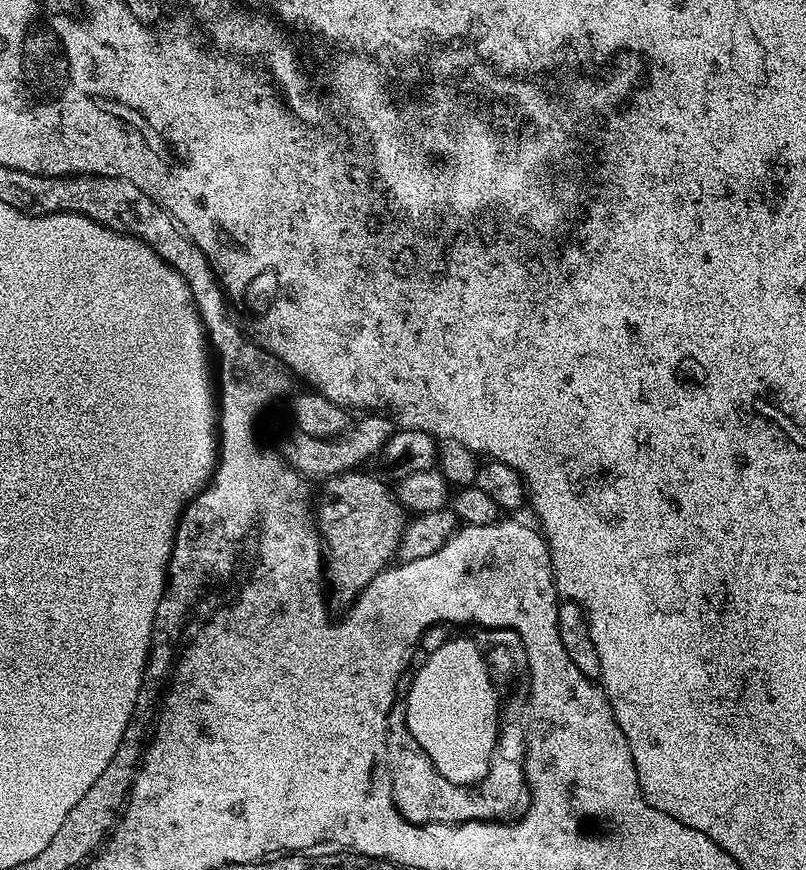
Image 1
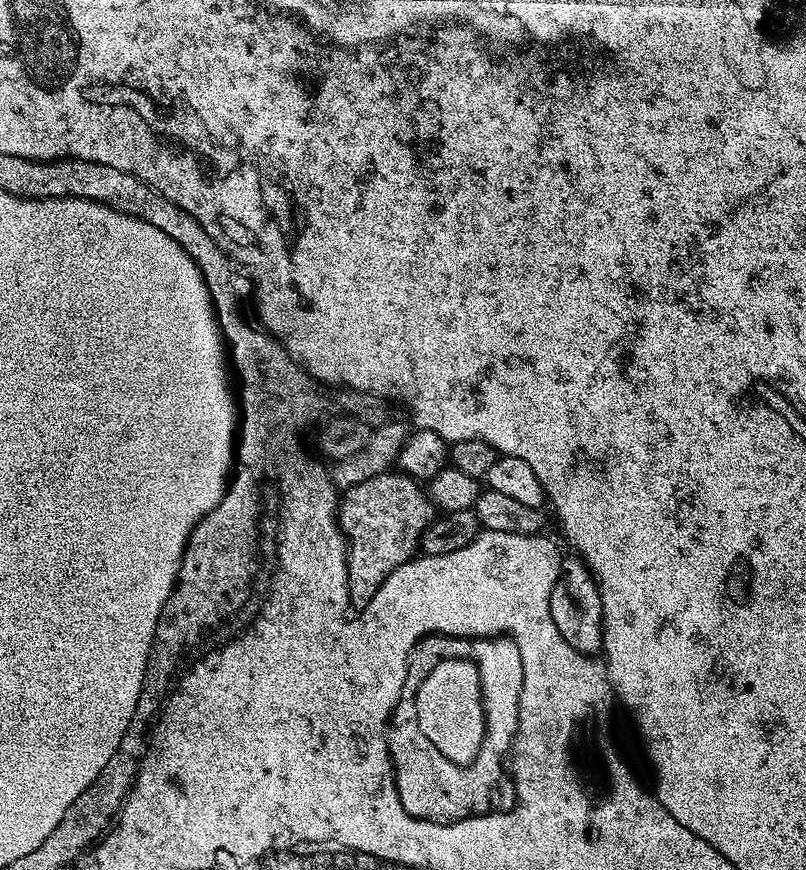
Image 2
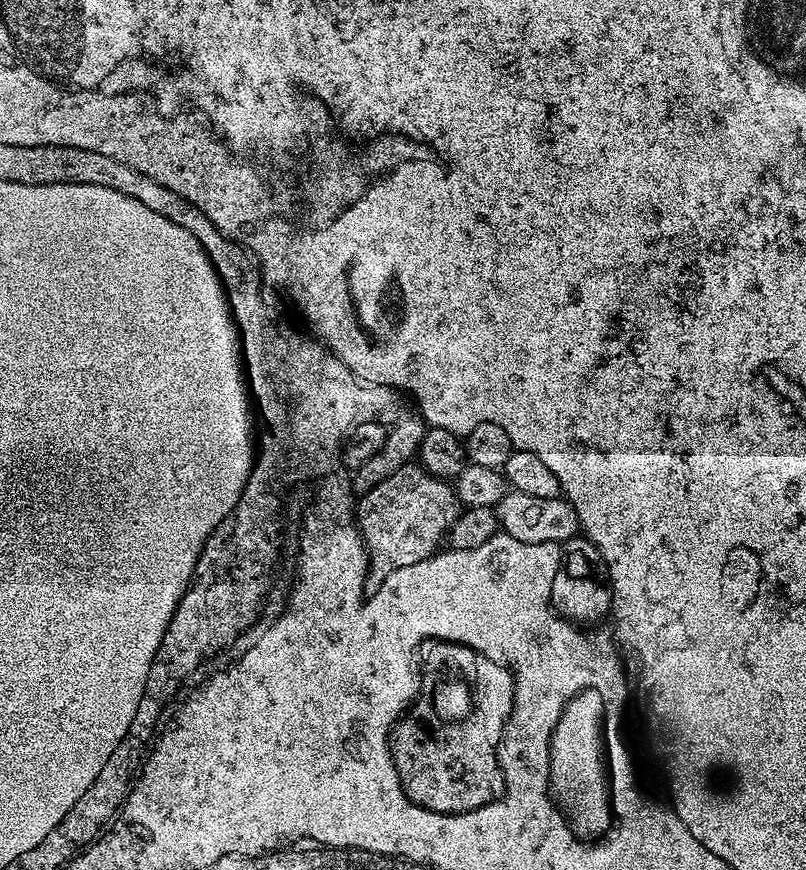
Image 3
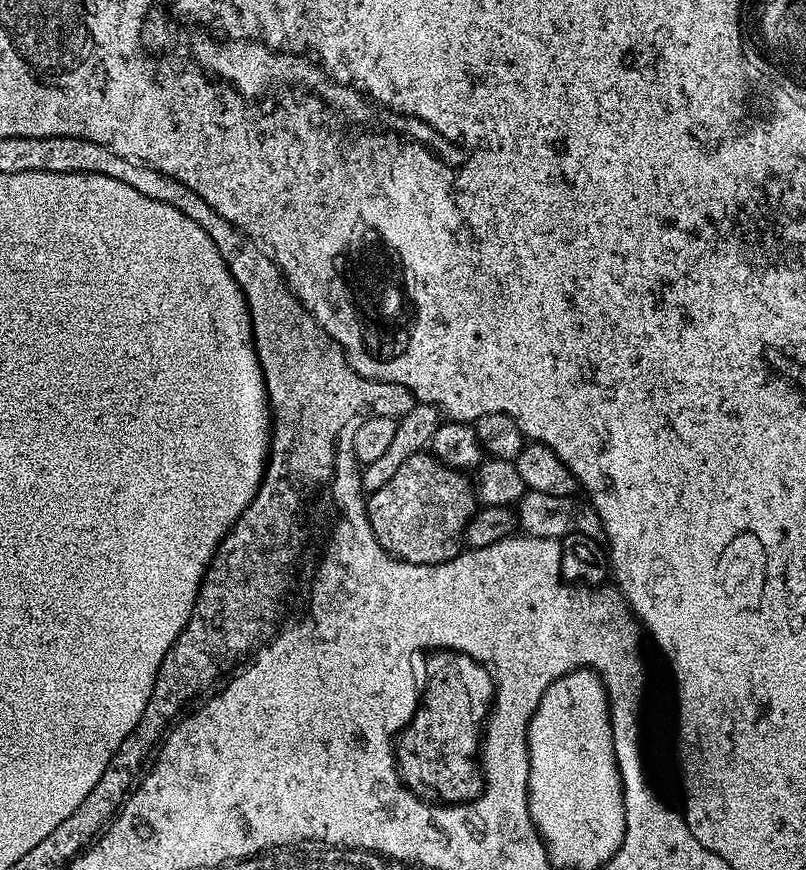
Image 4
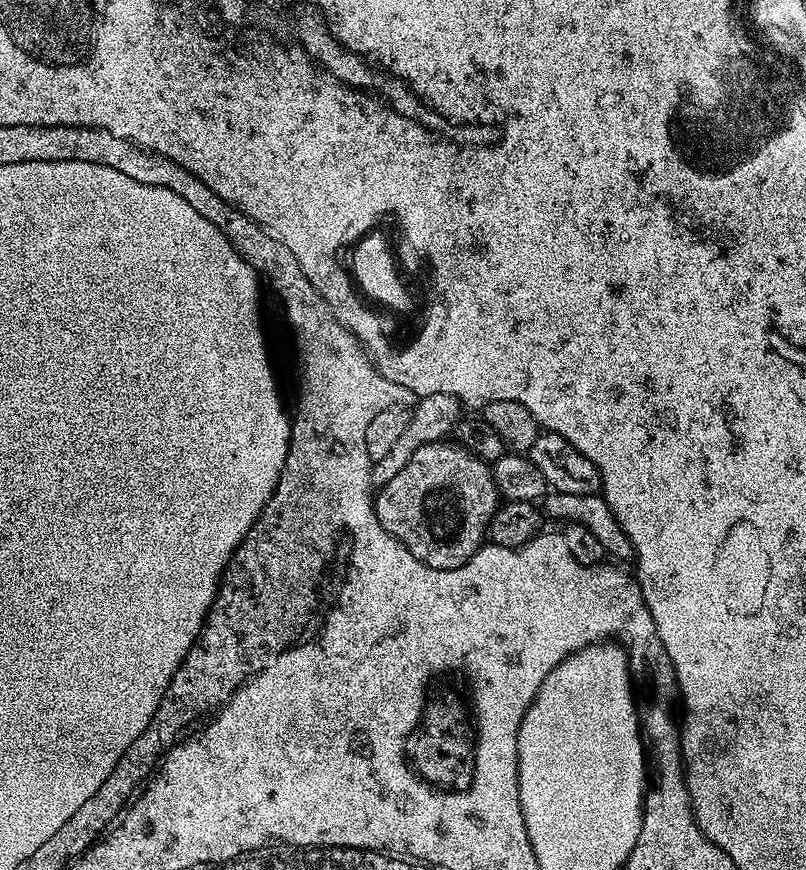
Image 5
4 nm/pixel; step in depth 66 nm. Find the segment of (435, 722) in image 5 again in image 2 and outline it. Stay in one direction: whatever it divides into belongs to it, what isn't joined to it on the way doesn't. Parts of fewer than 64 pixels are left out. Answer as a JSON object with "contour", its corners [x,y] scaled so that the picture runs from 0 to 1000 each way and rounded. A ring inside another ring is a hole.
{"contour":[[[527,731],[524,737],[527,749],[521,759],[526,766],[542,763],[546,759],[583,759],[591,764],[596,792],[600,803],[600,847],[593,867],[581,878],[565,878],[536,856],[533,848],[512,844],[496,851],[495,864],[486,870],[486,889],[491,895],[494,917],[501,928],[502,938],[520,943],[532,943],[540,947],[562,947],[569,943],[581,943],[586,938],[607,938],[610,933],[632,933],[640,924],[640,905],[635,898],[628,875],[632,872],[643,844],[643,816],[648,802],[648,752],[643,743],[628,731],[614,733],[572,733],[568,731]]]}

